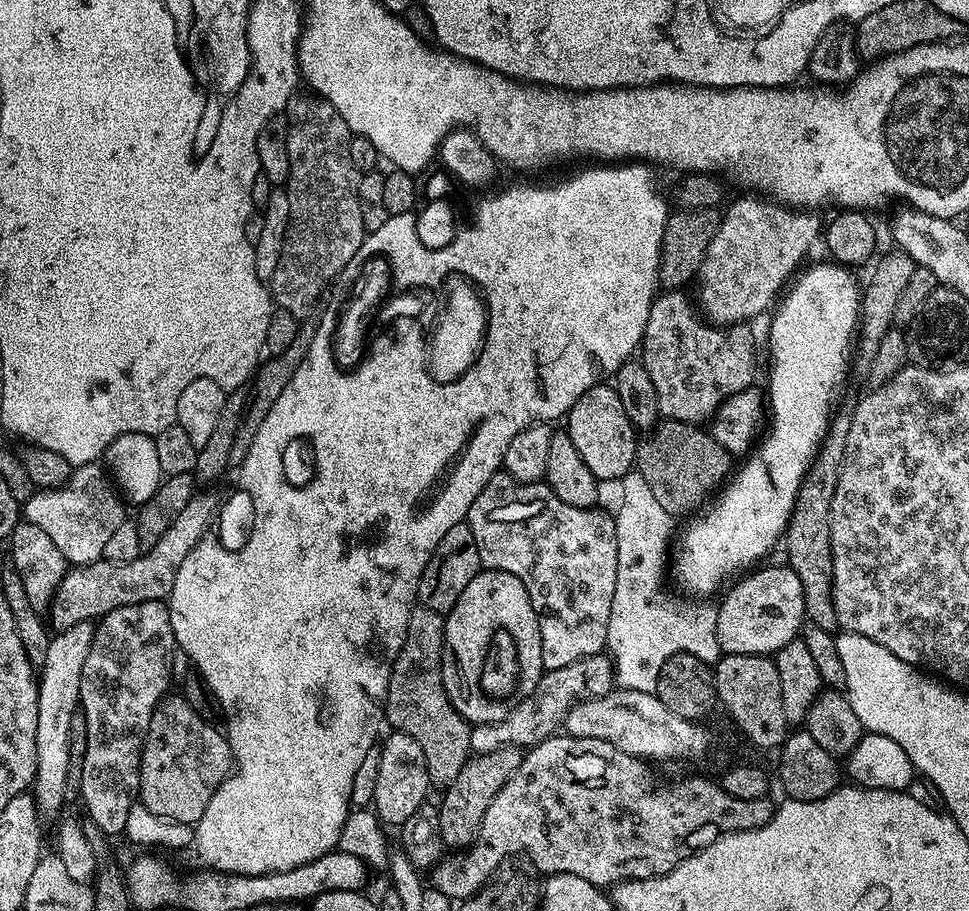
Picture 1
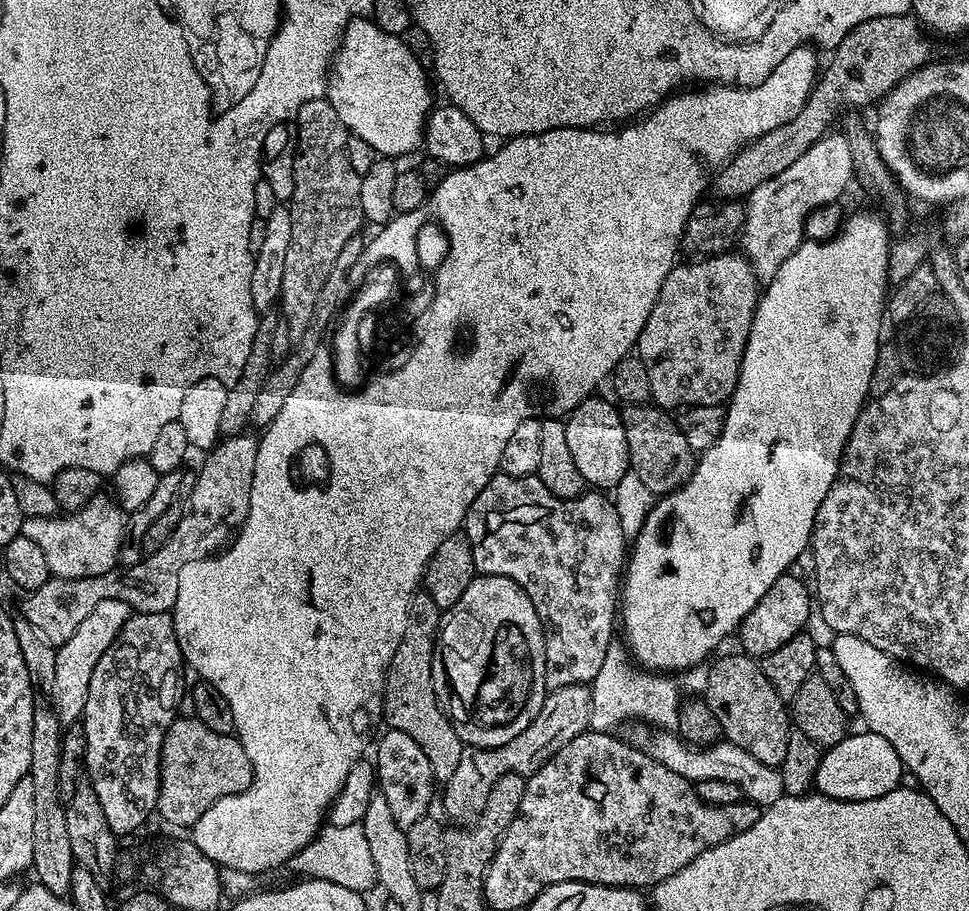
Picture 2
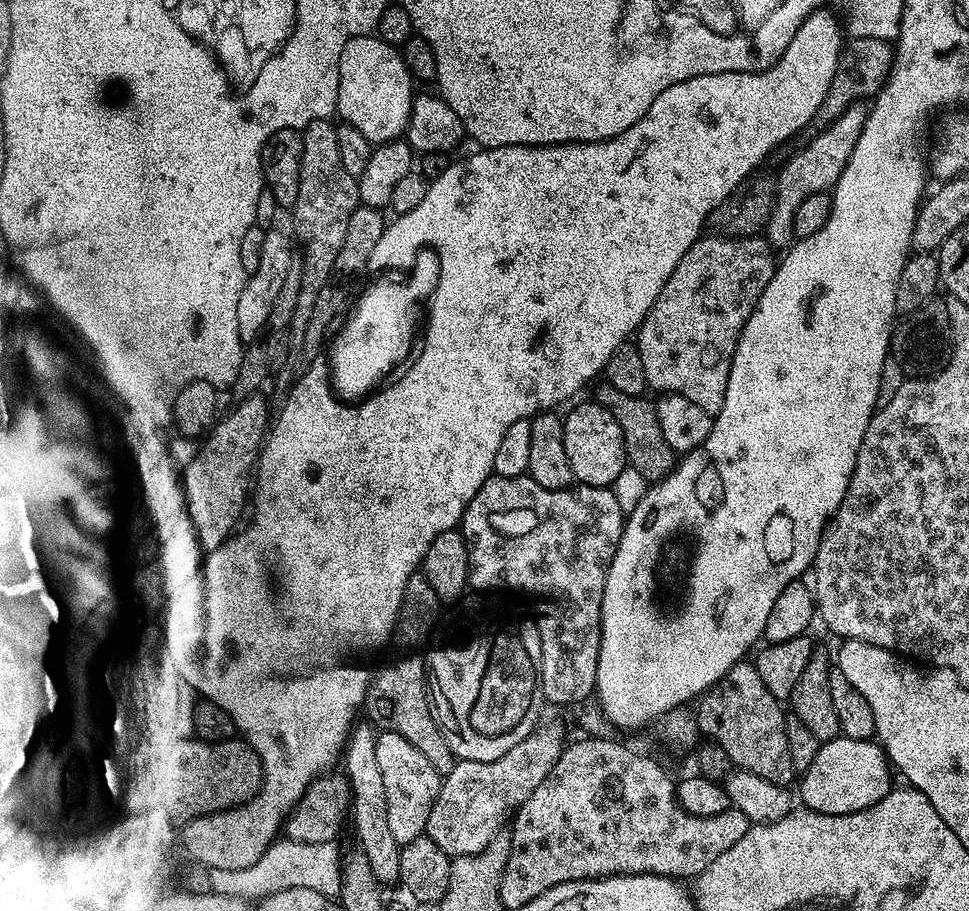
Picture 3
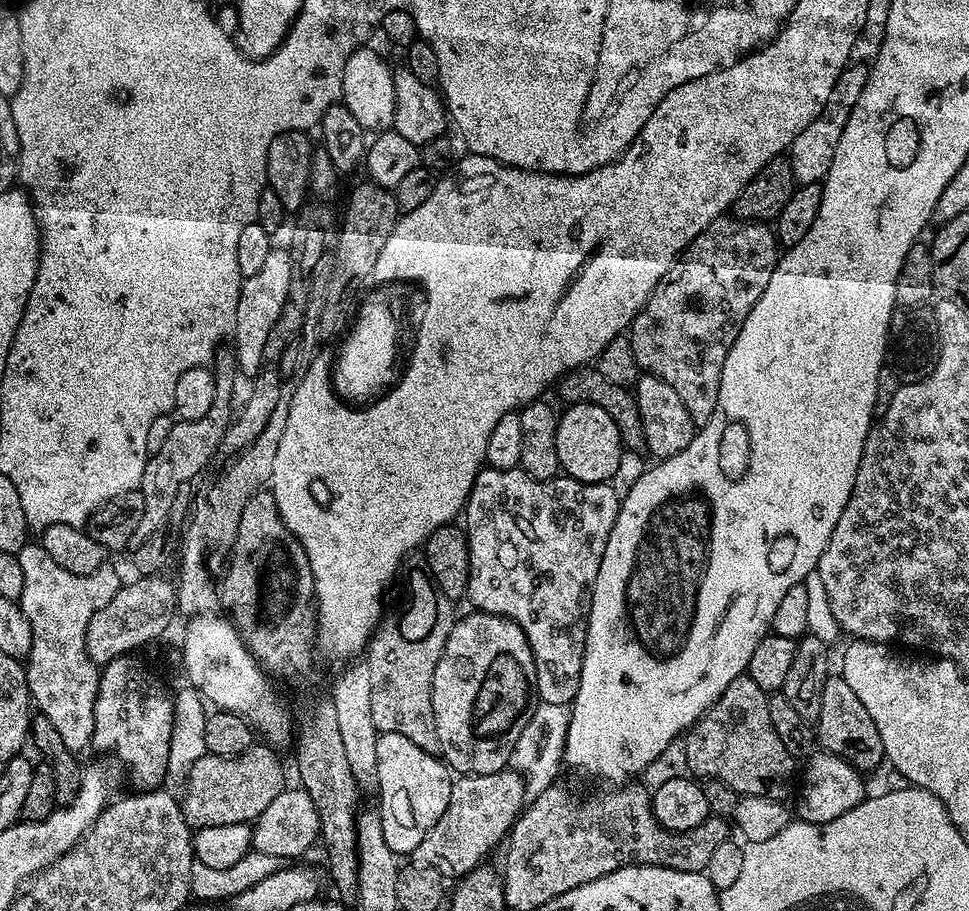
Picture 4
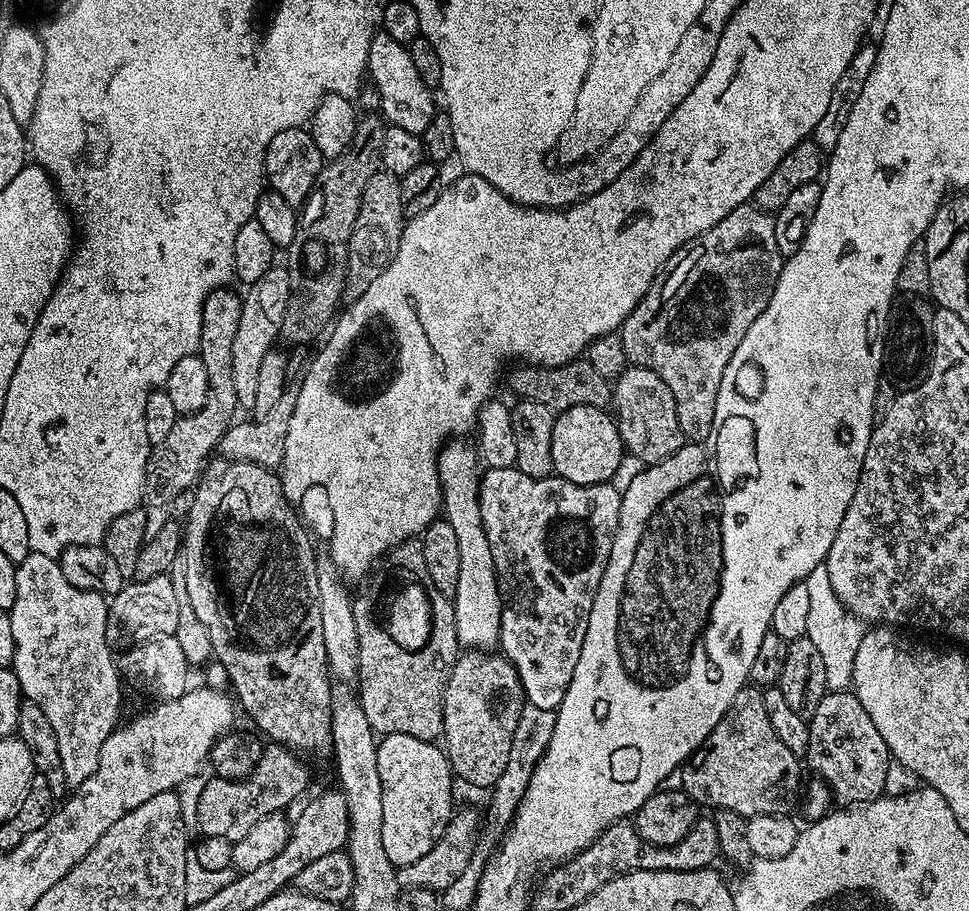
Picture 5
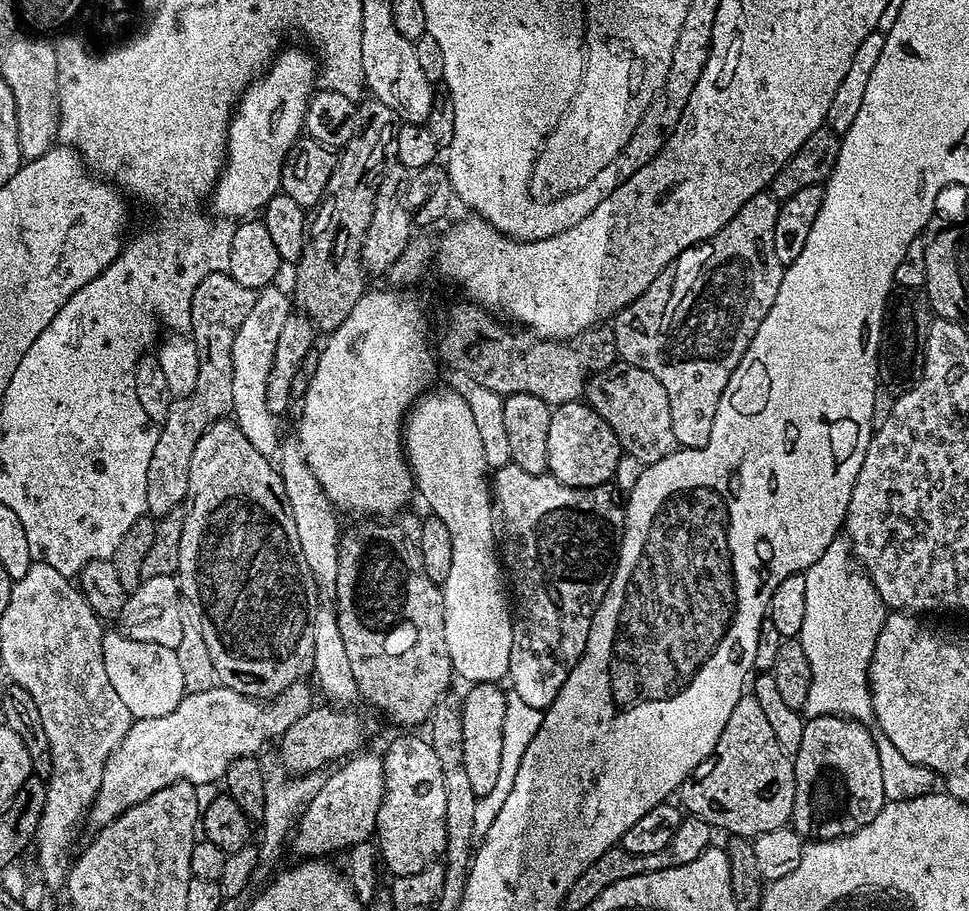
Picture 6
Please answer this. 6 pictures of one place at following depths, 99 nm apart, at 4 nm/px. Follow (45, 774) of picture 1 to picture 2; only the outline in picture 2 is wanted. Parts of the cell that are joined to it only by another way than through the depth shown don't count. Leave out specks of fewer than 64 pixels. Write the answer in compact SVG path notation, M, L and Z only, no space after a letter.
M98 602L90 614L74 630L74 634L65 644L56 648L57 662L55 663L54 680L50 684L52 699L50 705L57 715L61 726L77 723L84 715L86 698L90 690L90 676L94 674L94 666L98 666L98 660L114 642L114 638L122 630L122 626L128 621L130 610L126 602Z

